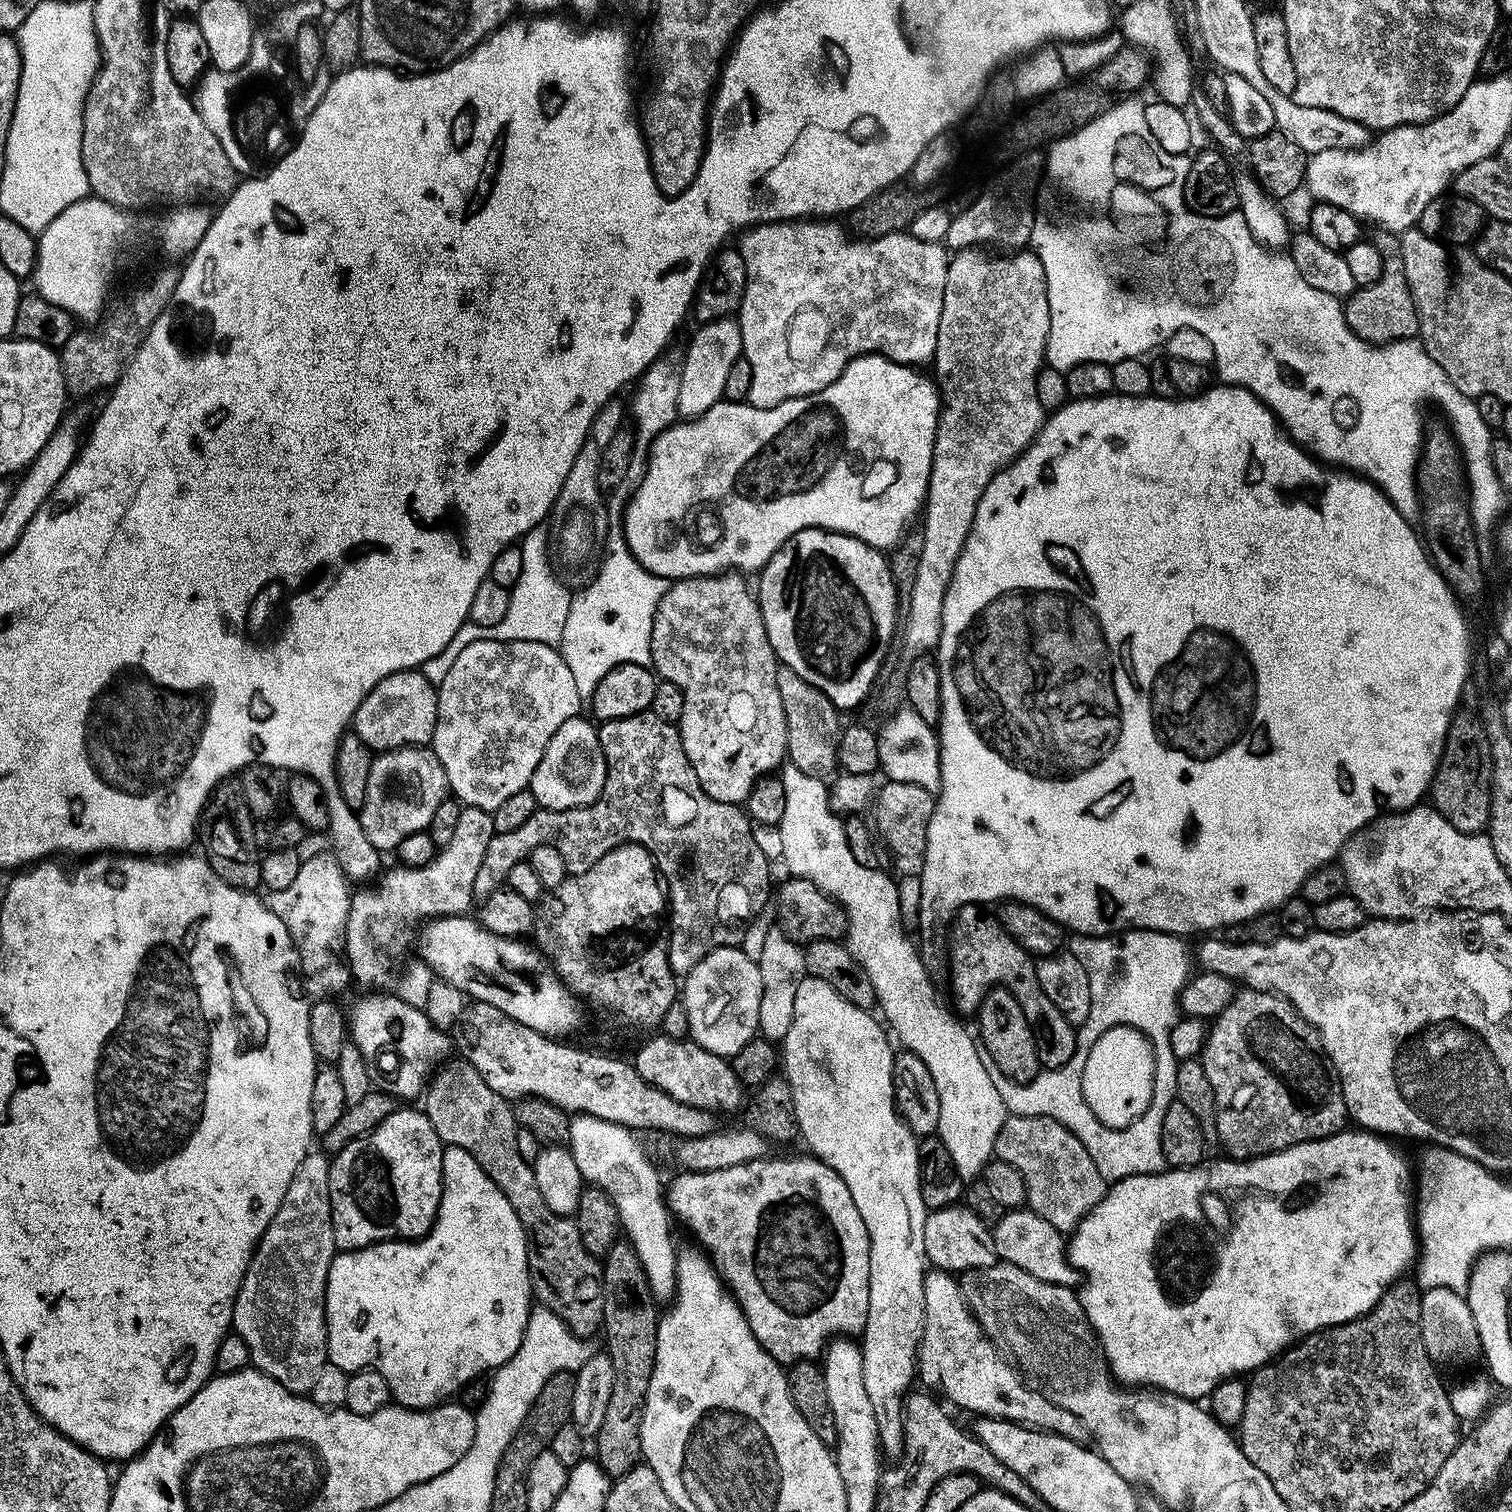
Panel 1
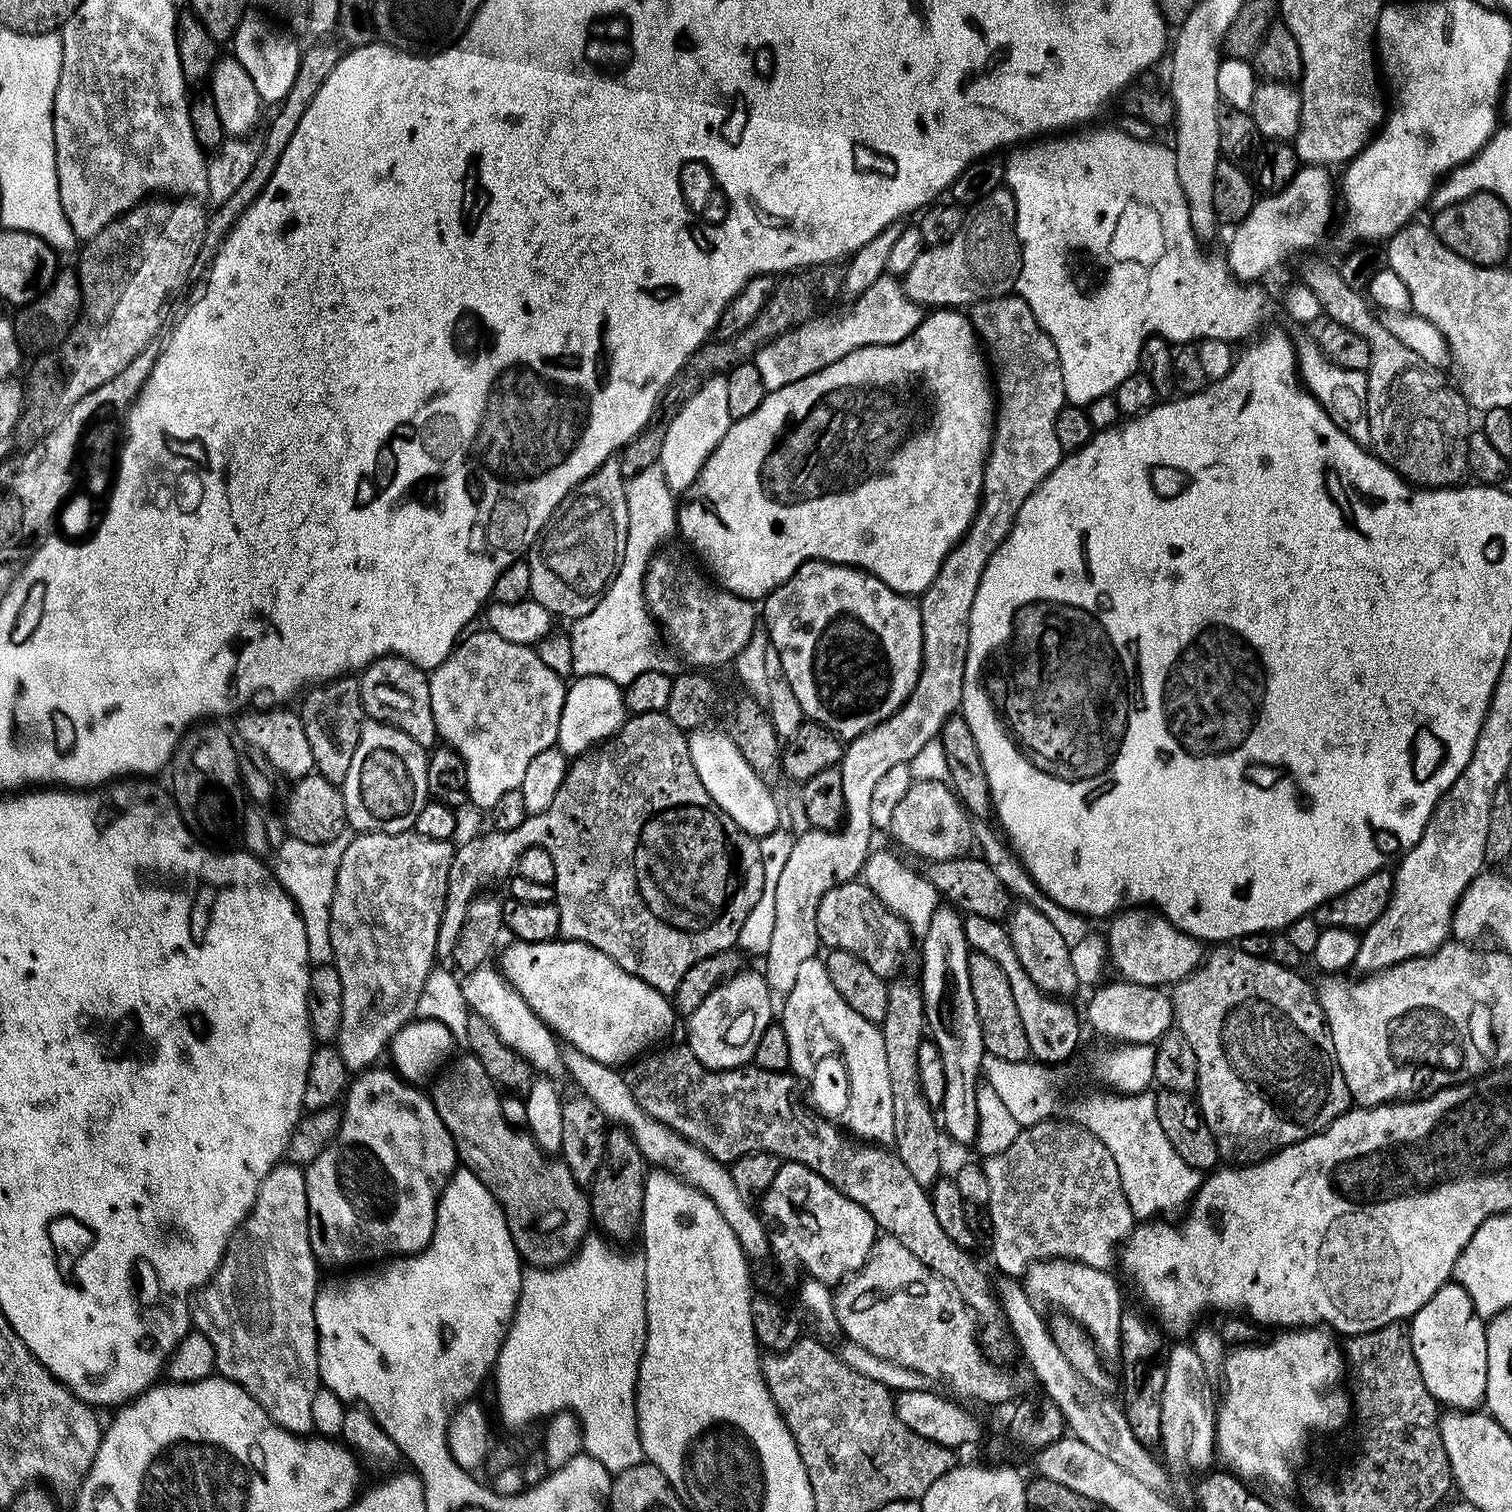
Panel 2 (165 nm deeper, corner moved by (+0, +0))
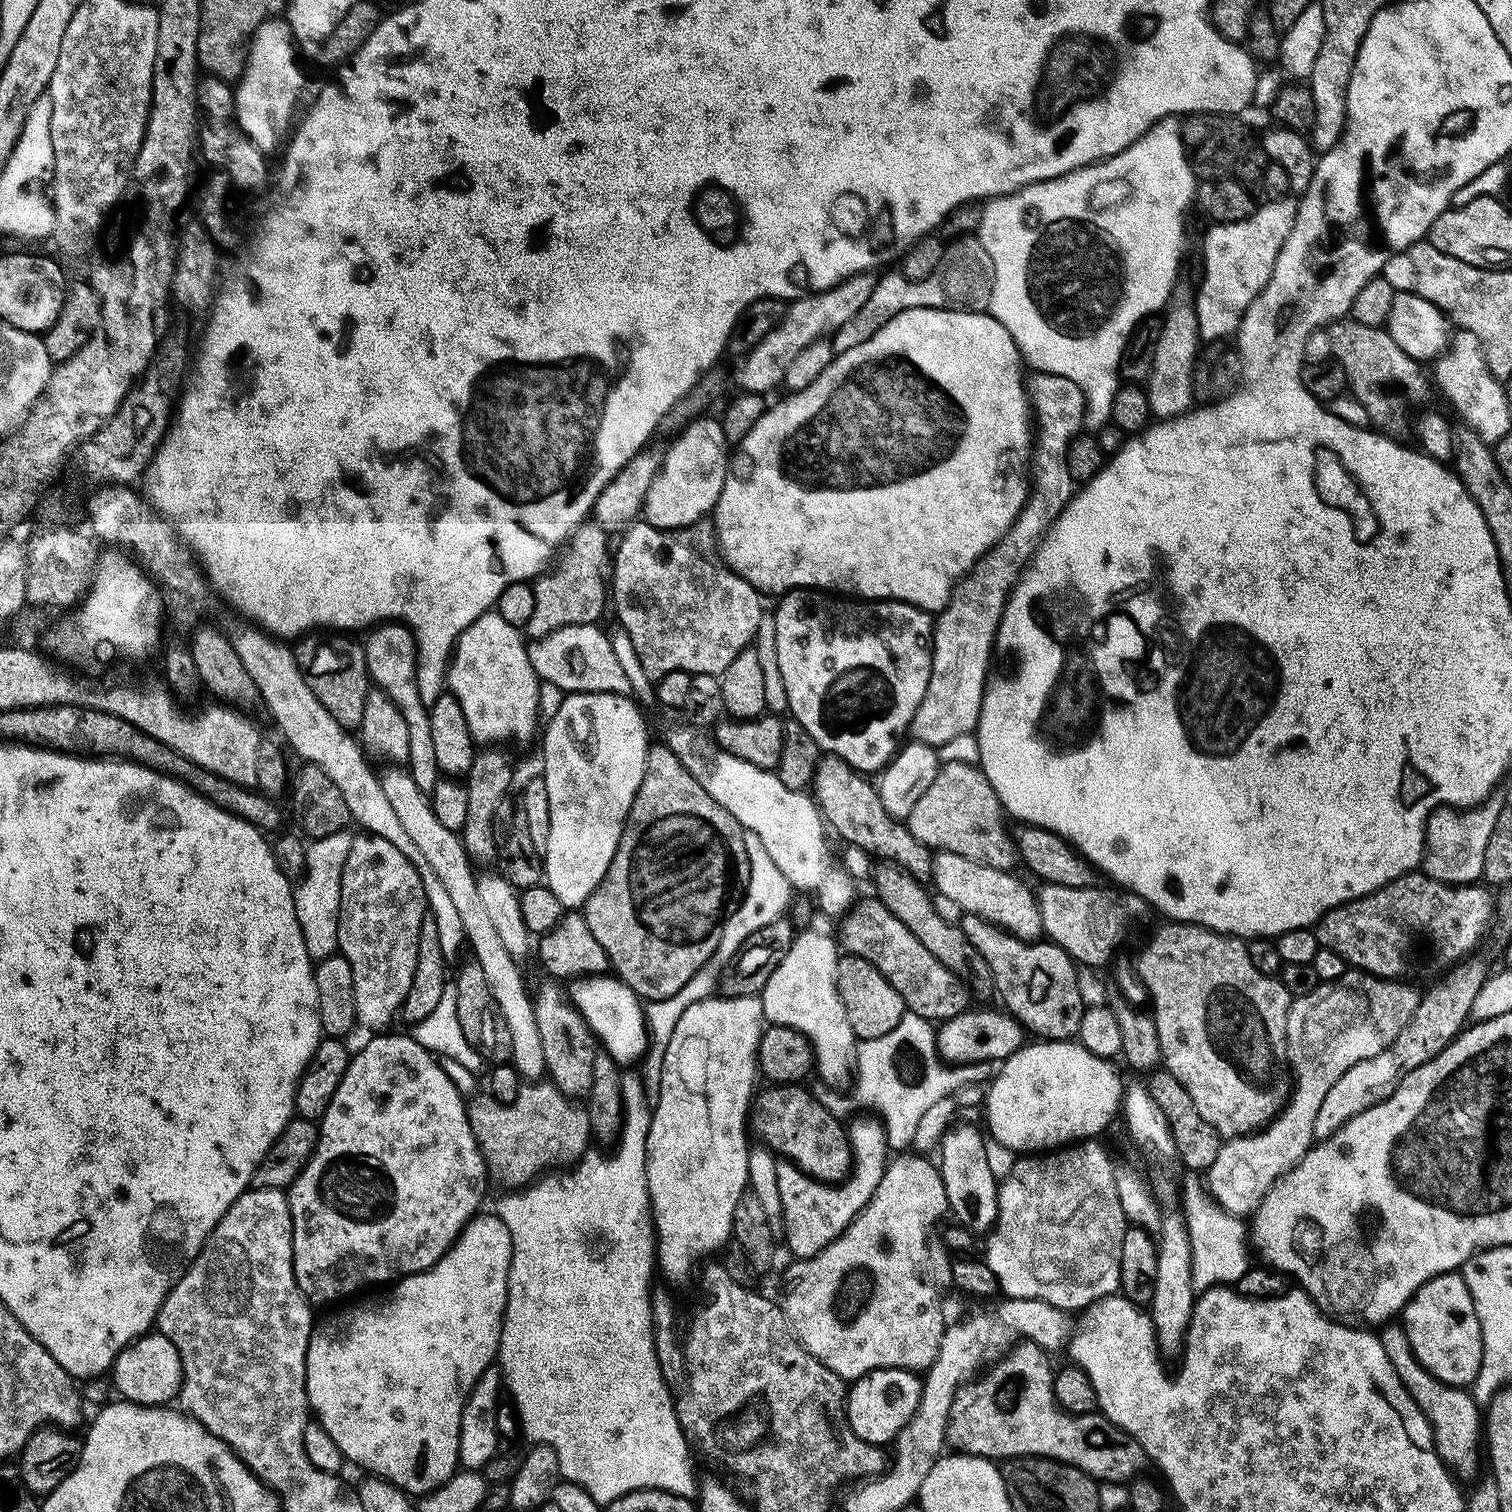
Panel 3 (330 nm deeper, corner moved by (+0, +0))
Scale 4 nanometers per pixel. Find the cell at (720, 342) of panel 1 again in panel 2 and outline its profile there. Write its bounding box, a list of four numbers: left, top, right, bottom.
[659,376,732,492]

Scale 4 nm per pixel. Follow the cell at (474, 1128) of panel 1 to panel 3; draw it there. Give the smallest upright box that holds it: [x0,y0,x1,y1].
[467,1082,593,1190]

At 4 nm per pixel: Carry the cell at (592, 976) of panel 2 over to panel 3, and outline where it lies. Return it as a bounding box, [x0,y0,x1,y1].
[570,974,649,1066]

